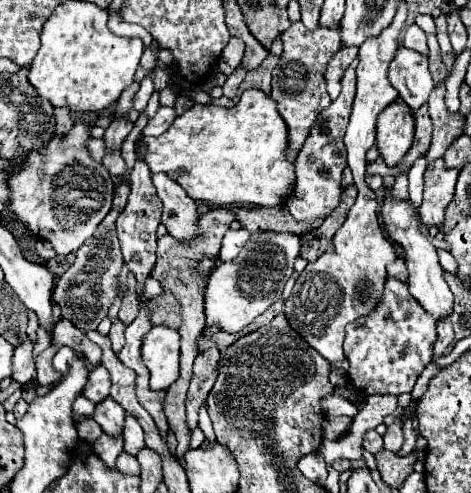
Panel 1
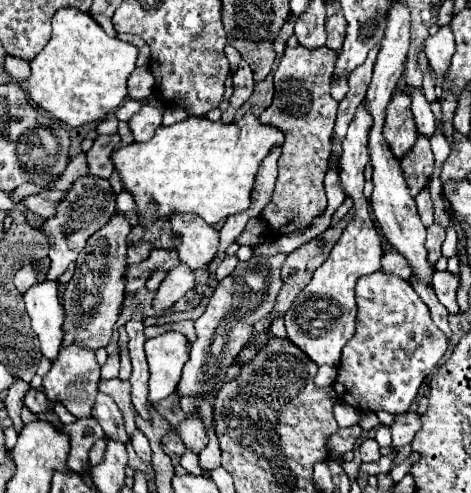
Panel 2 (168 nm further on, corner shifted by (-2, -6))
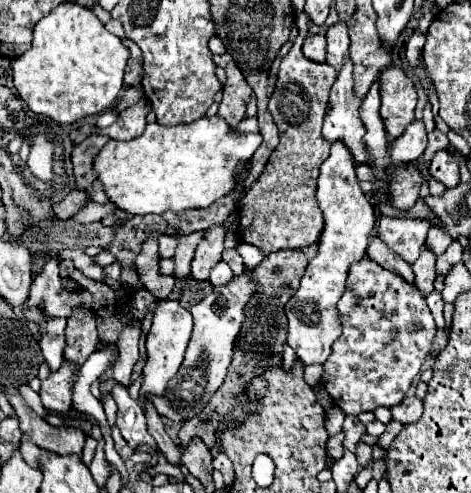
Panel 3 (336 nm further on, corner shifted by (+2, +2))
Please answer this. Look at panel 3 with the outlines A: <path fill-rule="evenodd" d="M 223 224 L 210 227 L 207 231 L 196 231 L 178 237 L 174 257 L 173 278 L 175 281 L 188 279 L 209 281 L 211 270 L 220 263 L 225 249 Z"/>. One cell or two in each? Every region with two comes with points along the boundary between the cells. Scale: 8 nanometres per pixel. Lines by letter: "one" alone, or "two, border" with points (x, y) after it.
A: two, border (203, 231), (202, 239), (197, 244), (192, 255), (190, 263), (191, 275)

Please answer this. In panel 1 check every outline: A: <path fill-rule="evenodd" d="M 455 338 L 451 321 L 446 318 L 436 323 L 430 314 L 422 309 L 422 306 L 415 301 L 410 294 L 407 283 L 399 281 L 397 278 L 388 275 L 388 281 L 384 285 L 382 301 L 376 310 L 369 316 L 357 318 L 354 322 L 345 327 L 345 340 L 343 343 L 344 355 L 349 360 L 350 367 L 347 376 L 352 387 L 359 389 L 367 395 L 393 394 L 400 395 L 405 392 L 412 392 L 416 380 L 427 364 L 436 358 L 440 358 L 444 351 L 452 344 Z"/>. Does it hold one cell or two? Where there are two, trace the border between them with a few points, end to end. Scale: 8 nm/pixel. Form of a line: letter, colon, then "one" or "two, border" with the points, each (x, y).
A: two, border (437, 323), (436, 339), (432, 347), (433, 357)

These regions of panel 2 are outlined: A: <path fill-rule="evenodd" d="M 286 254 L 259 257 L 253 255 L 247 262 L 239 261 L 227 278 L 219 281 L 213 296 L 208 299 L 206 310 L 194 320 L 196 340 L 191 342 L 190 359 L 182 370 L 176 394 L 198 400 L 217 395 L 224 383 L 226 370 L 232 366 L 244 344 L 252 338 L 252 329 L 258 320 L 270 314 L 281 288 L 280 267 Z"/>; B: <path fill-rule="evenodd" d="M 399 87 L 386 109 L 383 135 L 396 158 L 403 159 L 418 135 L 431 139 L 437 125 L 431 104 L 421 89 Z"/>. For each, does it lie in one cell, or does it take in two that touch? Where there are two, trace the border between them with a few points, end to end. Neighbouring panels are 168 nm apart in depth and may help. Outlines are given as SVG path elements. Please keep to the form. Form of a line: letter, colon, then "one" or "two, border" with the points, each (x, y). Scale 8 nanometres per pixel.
A: one
B: two, border (408, 89), (411, 100), (410, 110), (415, 131), (418, 134)

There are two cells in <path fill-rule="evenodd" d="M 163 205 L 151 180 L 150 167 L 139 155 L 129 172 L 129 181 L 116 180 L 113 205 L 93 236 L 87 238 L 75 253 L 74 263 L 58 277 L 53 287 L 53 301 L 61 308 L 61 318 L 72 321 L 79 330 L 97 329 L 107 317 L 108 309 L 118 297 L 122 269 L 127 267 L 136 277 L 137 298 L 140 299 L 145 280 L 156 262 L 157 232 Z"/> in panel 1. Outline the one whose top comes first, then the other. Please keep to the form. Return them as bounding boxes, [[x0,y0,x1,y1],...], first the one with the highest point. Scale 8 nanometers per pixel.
[[117,155,163,299],[53,178,130,333]]

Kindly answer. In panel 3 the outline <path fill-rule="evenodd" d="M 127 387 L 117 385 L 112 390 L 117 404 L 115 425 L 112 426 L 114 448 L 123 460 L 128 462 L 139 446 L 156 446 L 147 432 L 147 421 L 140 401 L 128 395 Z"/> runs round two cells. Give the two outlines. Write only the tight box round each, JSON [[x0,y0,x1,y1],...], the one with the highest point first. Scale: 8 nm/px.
[[112,385,156,450],[111,425,135,462]]

